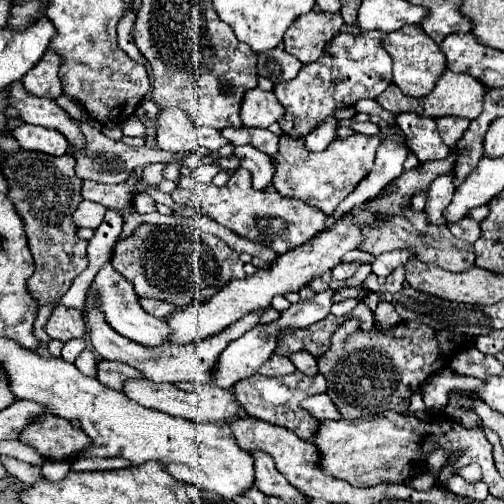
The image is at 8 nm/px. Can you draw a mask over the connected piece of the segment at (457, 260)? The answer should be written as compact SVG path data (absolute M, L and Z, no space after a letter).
M410 208L408 212L400 212L400 216L392 216L392 220L384 220L384 224L376 224L376 228L368 228L364 236L366 236L366 242L364 246L360 246L360 250L372 252L376 256L392 250L408 250L414 254L416 260L432 262L450 272L462 272L474 266L474 252L470 244L454 238L446 226L430 228L426 224L426 216L422 212L412 212Z

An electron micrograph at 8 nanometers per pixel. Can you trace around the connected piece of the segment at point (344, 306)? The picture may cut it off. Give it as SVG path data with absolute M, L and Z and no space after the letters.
M350 298L350 300L342 300L342 302L336 302L336 304L332 306L332 314L334 314L334 316L346 316L356 304L358 304L358 300L354 300L354 298Z

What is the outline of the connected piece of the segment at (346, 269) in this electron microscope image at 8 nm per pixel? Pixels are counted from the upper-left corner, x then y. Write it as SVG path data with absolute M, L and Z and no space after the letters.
M342 262L342 264L338 264L334 270L332 270L332 278L334 280L348 280L348 278L352 278L354 274L356 274L356 270L360 268L360 264L358 262Z

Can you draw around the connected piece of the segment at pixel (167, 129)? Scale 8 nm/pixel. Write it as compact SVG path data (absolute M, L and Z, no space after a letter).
M166 108L156 118L156 144L162 150L188 150L194 152L198 146L218 150L228 144L220 130L210 126L192 124L190 116L178 108Z

